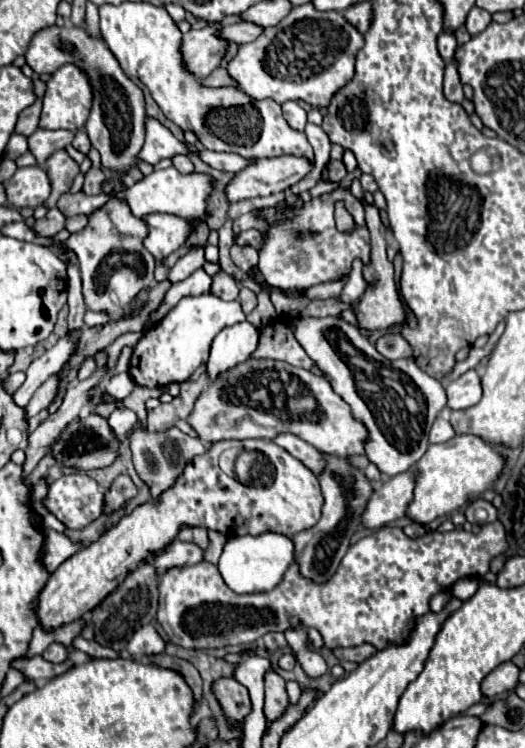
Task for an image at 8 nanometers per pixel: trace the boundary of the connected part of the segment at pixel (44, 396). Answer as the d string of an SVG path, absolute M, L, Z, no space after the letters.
M51 375L51 377L35 391L35 395L33 395L33 399L31 399L31 407L29 407L29 405L25 407L25 409L27 409L27 415L33 417L33 415L37 415L39 411L49 409L51 403L55 401L55 397L57 397L57 391L59 391L59 375Z

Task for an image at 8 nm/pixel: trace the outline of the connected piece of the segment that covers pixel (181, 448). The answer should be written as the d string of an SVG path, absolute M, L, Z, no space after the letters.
M177 427L165 431L165 433L149 433L135 429L131 435L131 451L133 451L133 465L141 481L149 487L149 493L153 499L161 497L163 491L171 489L177 479L181 477L187 463L191 463L197 455L205 453L205 447L199 439L193 439L185 433L181 433Z

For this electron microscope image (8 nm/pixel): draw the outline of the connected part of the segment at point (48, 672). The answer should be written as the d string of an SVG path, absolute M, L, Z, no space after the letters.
M33 655L33 657L17 657L11 661L11 667L21 671L25 679L29 681L39 681L39 679L51 679L55 675L65 673L71 667L71 659L67 659L65 663L49 663L45 661L41 655Z

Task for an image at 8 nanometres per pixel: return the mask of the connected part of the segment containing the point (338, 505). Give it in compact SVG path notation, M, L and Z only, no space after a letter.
M321 453L325 459L325 469L317 475L321 483L321 491L325 493L323 503L323 515L315 527L309 531L301 531L301 535L295 535L293 541L297 543L297 563L301 567L301 573L313 581L323 583L329 579L335 569L339 567L343 555L349 549L351 537L361 529L361 517L365 513L365 507L373 495L373 483L367 479L367 475L353 467L349 459L333 455L333 453Z

